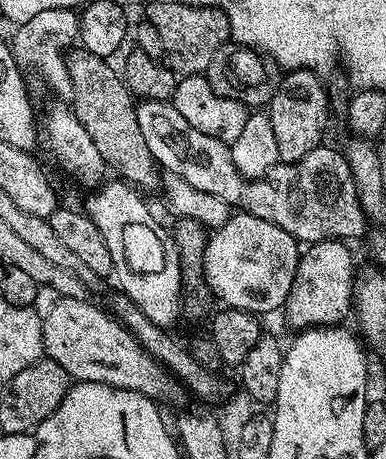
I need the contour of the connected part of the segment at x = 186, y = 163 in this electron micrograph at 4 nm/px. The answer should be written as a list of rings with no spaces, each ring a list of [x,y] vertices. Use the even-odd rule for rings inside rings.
[[[147,99],[137,103],[137,120],[139,129],[143,129],[143,141],[147,141],[147,149],[151,149],[153,158],[157,160],[162,168],[165,167],[170,176],[182,179],[195,189],[203,193],[211,193],[214,197],[222,198],[229,204],[230,208],[238,212],[254,215],[263,221],[271,221],[279,225],[291,237],[297,240],[298,244],[308,245],[327,241],[328,239],[339,239],[342,241],[354,241],[361,234],[364,236],[365,222],[367,216],[361,207],[357,186],[353,180],[353,174],[349,163],[340,150],[337,151],[330,145],[322,145],[311,149],[307,157],[303,157],[298,163],[277,162],[263,177],[248,179],[235,169],[235,161],[231,161],[231,153],[228,146],[221,143],[215,137],[207,137],[207,133],[199,133],[191,121],[186,121],[179,109],[173,107],[172,102],[159,99]]]

